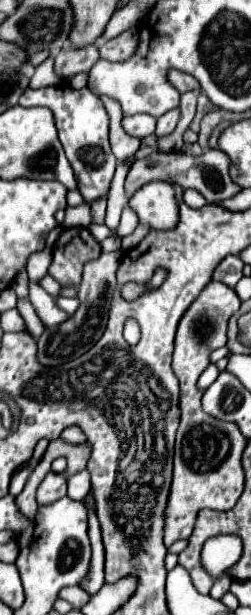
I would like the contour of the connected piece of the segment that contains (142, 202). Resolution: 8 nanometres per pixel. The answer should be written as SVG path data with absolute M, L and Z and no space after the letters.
M148 182L144 184L132 198L130 206L140 218L140 224L134 234L122 240L122 250L134 248L150 228L174 228L178 222L178 204L174 198L174 190L166 182Z

